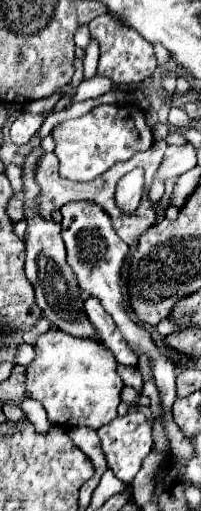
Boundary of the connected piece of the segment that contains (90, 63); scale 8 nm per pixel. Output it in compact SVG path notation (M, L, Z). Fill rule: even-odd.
M92 39L92 43L86 47L84 55L84 77L94 77L98 67L98 43Z

